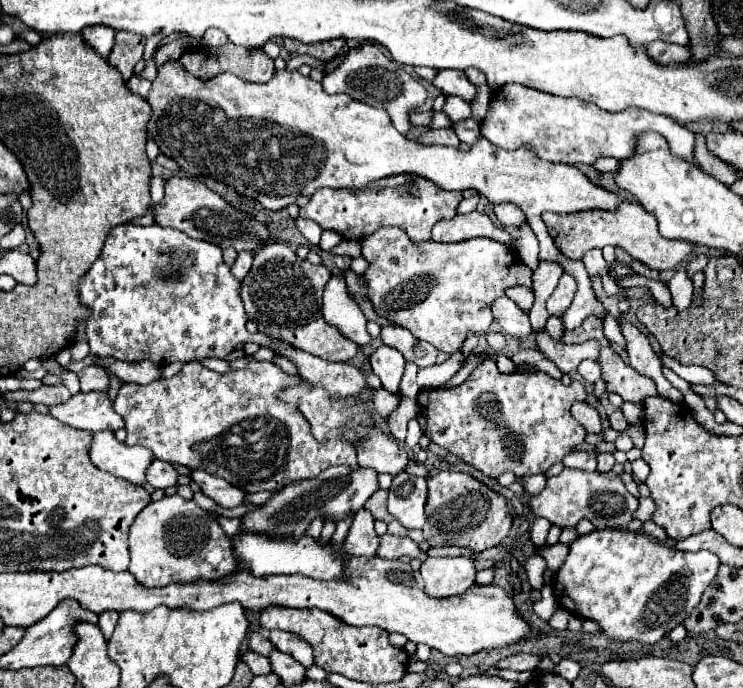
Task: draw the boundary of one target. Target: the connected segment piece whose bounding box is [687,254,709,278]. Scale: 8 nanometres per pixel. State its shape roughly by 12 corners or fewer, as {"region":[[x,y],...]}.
{"region":[[696,254],[688,264],[688,278],[702,271],[709,258]]}

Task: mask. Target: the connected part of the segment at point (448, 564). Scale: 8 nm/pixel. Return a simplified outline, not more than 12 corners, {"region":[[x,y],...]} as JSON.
{"region":[[426,558],[420,574],[434,598],[476,584],[470,558]]}

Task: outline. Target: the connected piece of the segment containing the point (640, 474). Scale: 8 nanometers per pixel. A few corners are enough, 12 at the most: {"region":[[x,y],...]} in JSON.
{"region":[[644,460],[632,462],[636,482],[646,482],[650,466]]}

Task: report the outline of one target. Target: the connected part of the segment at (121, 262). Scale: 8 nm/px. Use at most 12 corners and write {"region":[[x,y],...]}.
{"region":[[114,226],[80,282],[90,356],[228,358],[246,330],[216,244]]}

